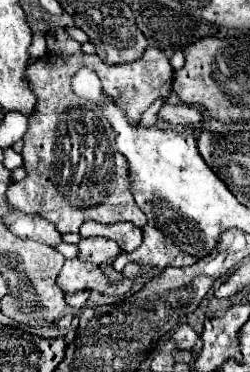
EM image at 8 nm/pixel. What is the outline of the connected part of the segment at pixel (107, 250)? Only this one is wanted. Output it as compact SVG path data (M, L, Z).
M86 238L86 240L80 240L76 244L76 248L78 248L80 260L86 260L96 266L100 266L120 254L118 244L114 240L106 240L106 238Z

